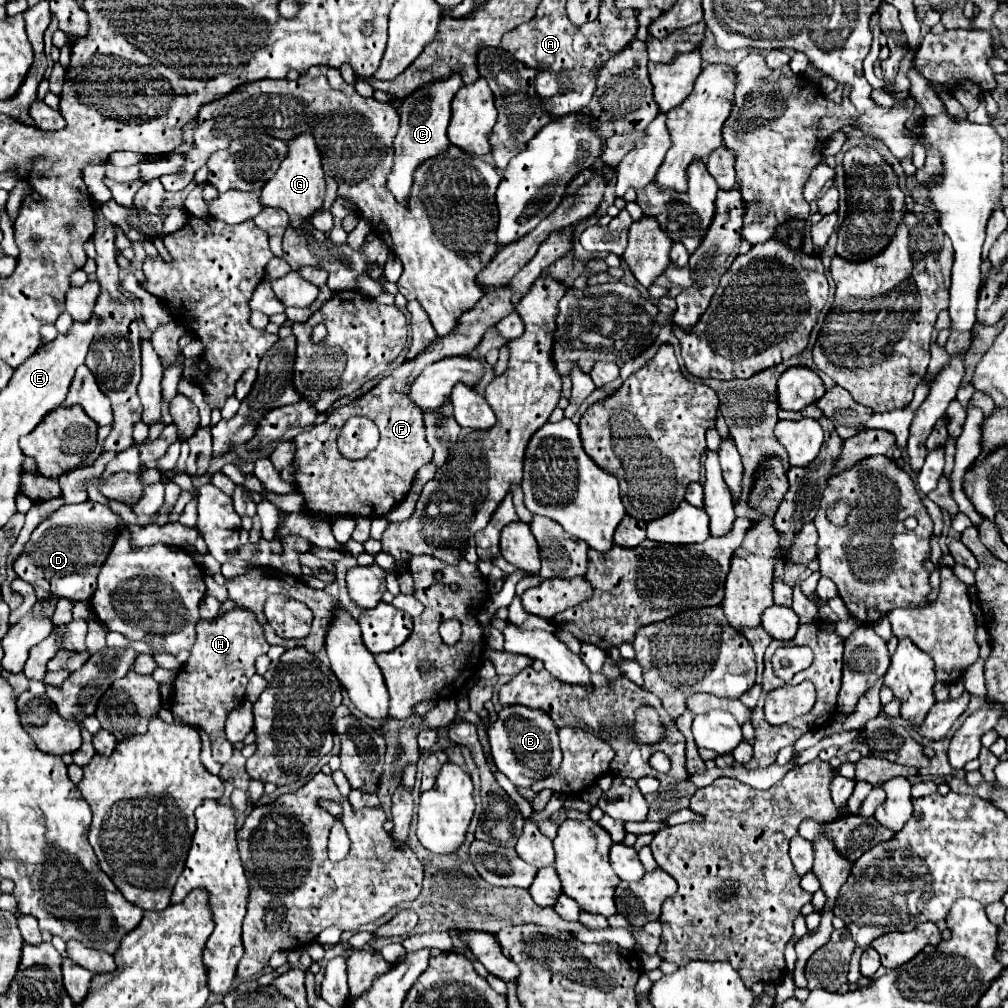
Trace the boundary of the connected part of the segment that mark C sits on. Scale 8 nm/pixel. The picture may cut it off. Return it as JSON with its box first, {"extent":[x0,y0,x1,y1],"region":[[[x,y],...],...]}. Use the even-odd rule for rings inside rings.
{"extent":[386,74,462,206],"region":[[[454,74],[452,78],[448,78],[448,82],[434,82],[432,86],[424,86],[424,90],[416,90],[416,94],[412,94],[412,98],[404,98],[404,102],[398,108],[400,130],[394,138],[394,166],[388,174],[386,184],[396,202],[400,202],[402,206],[408,206],[410,188],[414,184],[414,170],[422,162],[442,154],[450,146],[446,136],[446,128],[450,122],[450,102],[460,90],[460,86],[462,82]]]}

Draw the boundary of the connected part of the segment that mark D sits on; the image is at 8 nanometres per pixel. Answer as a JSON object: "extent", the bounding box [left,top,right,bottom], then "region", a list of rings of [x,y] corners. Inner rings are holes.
{"extent":[14,502,120,602],"region":[[[82,502],[74,506],[58,508],[50,520],[42,522],[34,532],[24,552],[14,564],[18,578],[54,592],[58,598],[68,598],[74,602],[86,602],[96,590],[96,578],[100,566],[106,562],[112,544],[120,532],[120,518],[106,506],[98,502]]]}

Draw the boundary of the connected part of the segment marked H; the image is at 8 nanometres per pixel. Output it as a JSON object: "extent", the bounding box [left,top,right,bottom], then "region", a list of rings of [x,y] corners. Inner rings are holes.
{"extent":[170,608,270,764],"region":[[[234,608],[222,618],[200,620],[196,624],[196,644],[174,682],[170,710],[174,718],[206,730],[212,742],[212,756],[218,764],[226,764],[234,750],[224,736],[224,722],[230,710],[242,700],[248,680],[256,674],[254,660],[260,654],[266,654],[268,648],[270,644],[264,638],[264,628],[256,622],[256,618],[252,618],[252,614],[248,614],[248,610]]]}

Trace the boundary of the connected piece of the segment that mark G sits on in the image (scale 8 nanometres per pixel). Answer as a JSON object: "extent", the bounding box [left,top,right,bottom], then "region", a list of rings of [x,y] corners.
{"extent":[260,134,324,230],"region":[[[302,134],[288,142],[288,154],[282,160],[278,172],[268,180],[268,184],[262,188],[260,204],[268,208],[282,208],[290,216],[290,228],[300,230],[302,224],[306,224],[314,212],[322,210],[324,202],[324,172],[322,172],[322,156],[320,150],[312,138],[312,134]]]}

